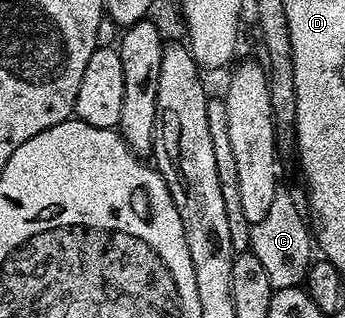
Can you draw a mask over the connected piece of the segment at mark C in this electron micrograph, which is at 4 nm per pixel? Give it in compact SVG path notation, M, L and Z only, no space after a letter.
M285 185L275 189L273 204L265 218L251 225L250 252L257 255L261 267L272 290L283 290L285 287L300 286L307 276L307 269L313 259L313 235L295 203L292 193Z

